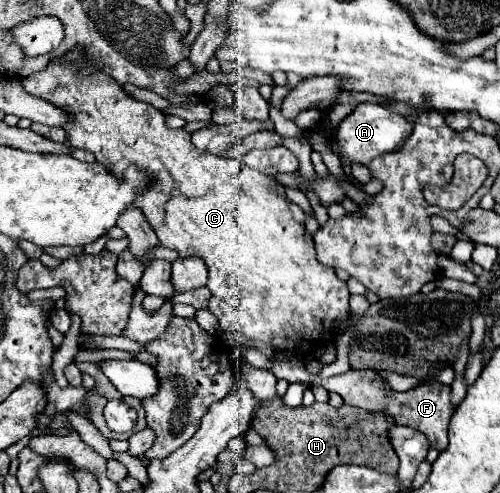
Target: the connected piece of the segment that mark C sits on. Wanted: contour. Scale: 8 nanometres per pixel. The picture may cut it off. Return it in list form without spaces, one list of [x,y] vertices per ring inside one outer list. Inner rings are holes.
[[[76,46],[74,50],[70,50],[68,54],[64,54],[64,58],[60,60],[54,60],[54,64],[50,64],[46,70],[42,72],[36,72],[34,76],[28,76],[22,80],[22,86],[28,94],[34,94],[34,96],[40,96],[48,102],[52,102],[54,106],[62,108],[66,114],[68,114],[68,122],[64,124],[64,130],[66,130],[66,136],[68,136],[68,142],[74,146],[74,148],[82,148],[82,150],[88,150],[96,156],[96,160],[104,166],[108,166],[118,178],[124,174],[124,170],[128,168],[128,164],[140,164],[140,168],[148,168],[152,172],[158,174],[158,180],[154,184],[148,186],[146,192],[142,192],[142,196],[136,200],[136,206],[144,212],[148,224],[154,228],[154,232],[158,234],[160,238],[160,244],[166,246],[166,248],[172,248],[176,250],[180,256],[198,256],[206,262],[208,266],[208,288],[212,290],[212,298],[210,298],[210,312],[218,318],[222,330],[228,330],[228,332],[242,332],[244,336],[250,336],[250,338],[256,338],[256,340],[262,340],[262,342],[268,342],[274,350],[278,352],[284,352],[284,354],[290,354],[290,356],[298,356],[302,358],[306,354],[306,340],[312,342],[314,338],[320,338],[322,336],[322,328],[324,330],[332,330],[334,328],[334,320],[338,318],[344,318],[344,316],[350,316],[350,308],[348,308],[348,288],[346,288],[346,282],[338,280],[338,276],[334,274],[334,268],[330,266],[324,266],[316,260],[316,252],[314,252],[314,240],[312,236],[306,232],[304,228],[304,212],[286,198],[284,194],[284,188],[280,188],[280,184],[276,184],[270,176],[262,174],[262,172],[256,172],[252,168],[248,168],[242,160],[236,160],[236,158],[230,158],[230,156],[214,156],[214,154],[208,154],[208,152],[202,152],[198,150],[192,140],[190,140],[190,132],[186,132],[184,128],[180,130],[172,130],[166,126],[166,118],[164,114],[154,108],[152,104],[148,102],[142,102],[142,100],[134,100],[130,94],[124,92],[124,88],[108,74],[100,72],[100,70],[94,70],[92,74],[88,76],[80,76],[80,66],[84,64],[84,56],[82,56],[82,50],[80,46]]]

